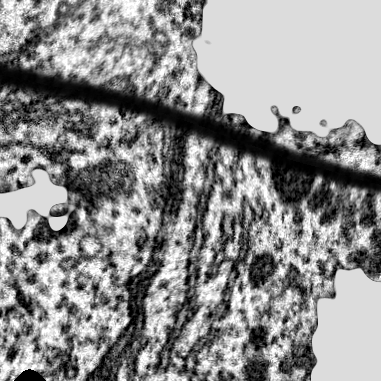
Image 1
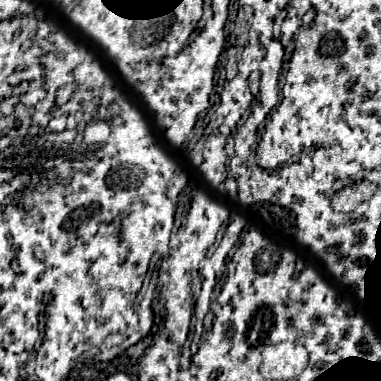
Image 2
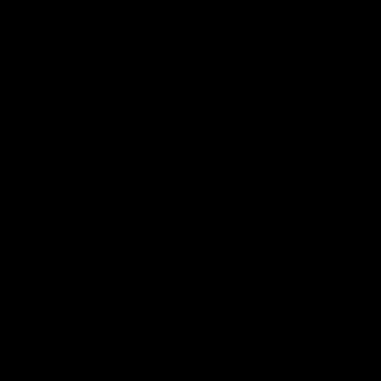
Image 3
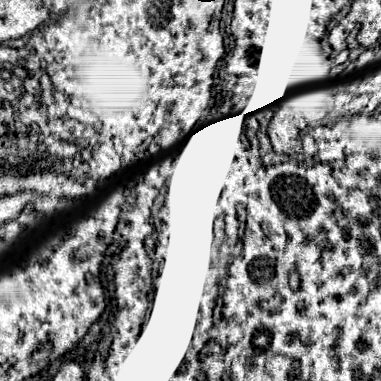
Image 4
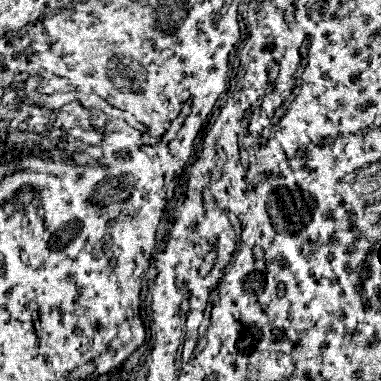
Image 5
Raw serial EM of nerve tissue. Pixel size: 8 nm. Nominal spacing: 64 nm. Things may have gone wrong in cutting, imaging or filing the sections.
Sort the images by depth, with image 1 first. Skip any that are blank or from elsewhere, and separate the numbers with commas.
1, 4, 5, 2

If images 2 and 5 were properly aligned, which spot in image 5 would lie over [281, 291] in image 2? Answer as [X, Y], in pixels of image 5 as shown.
[268, 306]

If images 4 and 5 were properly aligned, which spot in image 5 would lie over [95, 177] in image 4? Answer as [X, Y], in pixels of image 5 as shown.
[107, 154]

